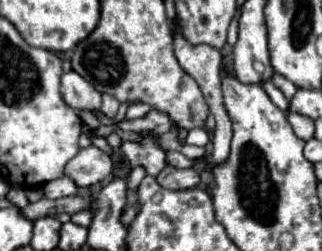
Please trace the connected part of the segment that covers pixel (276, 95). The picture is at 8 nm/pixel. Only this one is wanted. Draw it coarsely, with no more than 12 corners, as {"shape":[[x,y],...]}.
{"shape":[[262,82],[270,100],[288,112],[290,100],[272,84]]}

